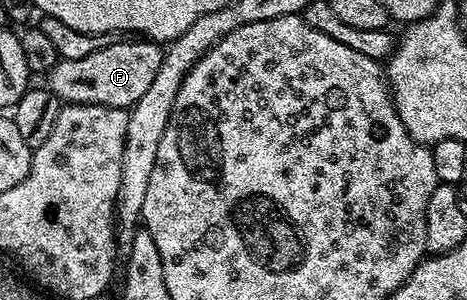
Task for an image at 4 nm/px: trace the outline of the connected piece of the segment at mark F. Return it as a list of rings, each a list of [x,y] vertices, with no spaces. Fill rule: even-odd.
[[[128,40],[101,44],[90,56],[82,60],[60,60],[46,75],[47,89],[51,90],[61,103],[102,104],[110,108],[128,110],[145,94],[146,88],[158,73],[164,50],[161,43],[151,40]]]

